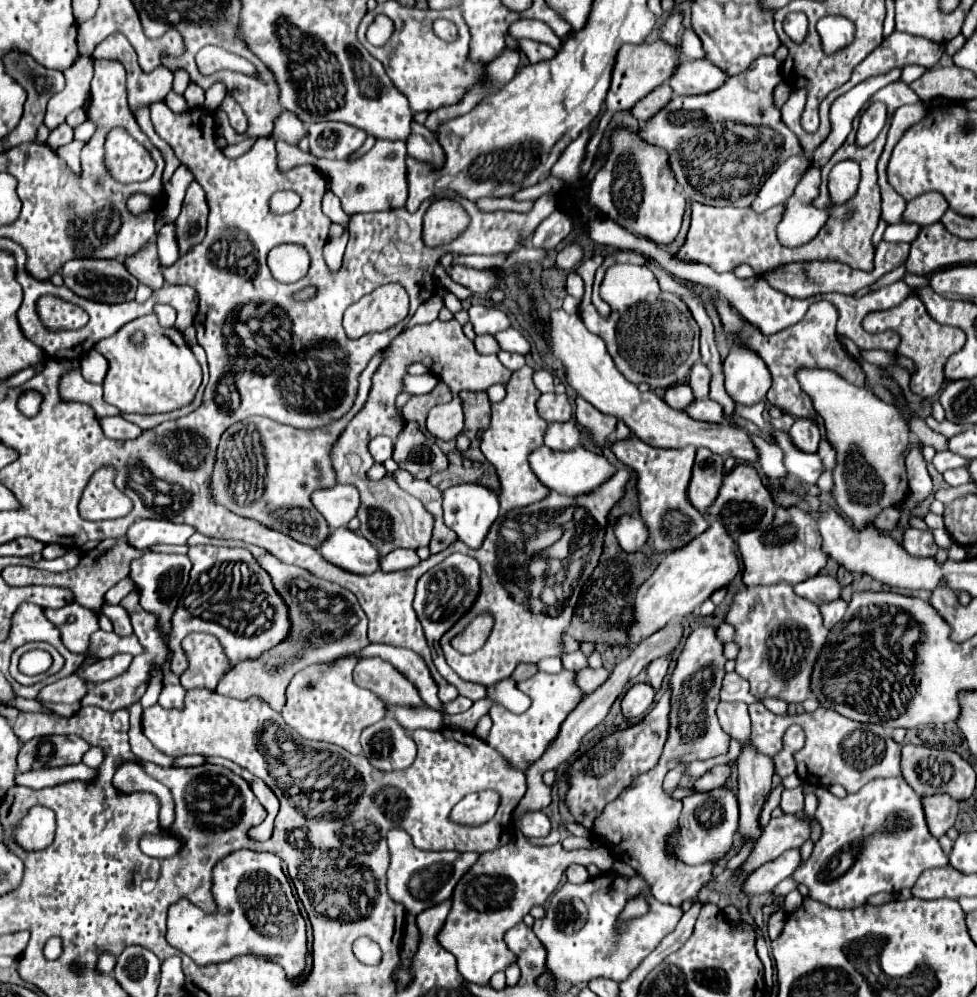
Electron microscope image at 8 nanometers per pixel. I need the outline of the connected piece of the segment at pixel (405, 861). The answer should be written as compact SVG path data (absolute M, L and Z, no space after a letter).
M402 827L388 831L390 847L390 867L388 867L388 895L394 903L400 903L410 915L420 915L422 911L436 907L452 895L454 883L476 863L476 853L456 853L456 851L420 851L414 847L410 835Z

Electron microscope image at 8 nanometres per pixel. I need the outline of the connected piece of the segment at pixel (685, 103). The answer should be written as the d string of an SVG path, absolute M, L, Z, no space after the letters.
M774 55L758 57L742 75L730 77L722 87L704 95L674 97L656 115L652 115L640 129L638 137L670 155L670 169L682 185L682 191L698 203L714 207L752 207L762 183L770 171L792 155L802 155L796 135L782 123L780 111L772 103L772 91L782 81L780 63Z

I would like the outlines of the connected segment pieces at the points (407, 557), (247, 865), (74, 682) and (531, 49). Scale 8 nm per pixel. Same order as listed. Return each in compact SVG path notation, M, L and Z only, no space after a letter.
M394 549L394 551L390 551L390 555L382 557L380 569L382 571L408 569L408 567L414 567L418 561L420 561L420 557L416 555L416 551L410 551L410 549Z
M240 849L224 859L220 859L214 865L212 873L212 897L216 903L214 913L204 913L202 909L188 905L188 903L176 903L168 911L168 943L188 955L196 965L212 965L212 963L222 963L238 955L258 955L258 957L268 957L270 961L278 963L290 981L296 981L302 977L306 969L306 921L300 915L298 903L292 895L290 883L282 873L280 859L272 853L254 853L250 849Z
M74 673L52 685L46 685L36 699L52 701L52 703L78 703L88 691L90 691L88 681L80 673Z
M520 39L518 45L520 45L520 51L526 53L530 63L552 59L556 55L556 51L550 45L546 45L546 43L538 43L538 41L530 41L530 39Z

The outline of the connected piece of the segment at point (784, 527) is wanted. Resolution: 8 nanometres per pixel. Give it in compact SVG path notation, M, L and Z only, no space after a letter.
M790 507L790 511L776 509L774 521L766 527L766 531L744 531L736 539L736 543L744 559L744 585L774 585L778 581L796 585L806 581L808 577L818 575L828 559L820 549L822 539L818 539L814 523L810 523L810 519L806 519L806 515L798 511L798 507Z

